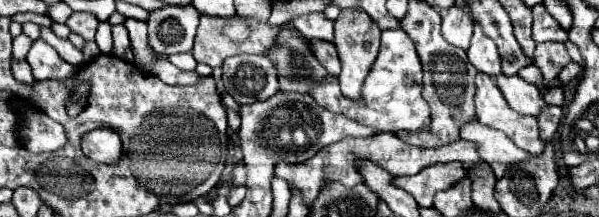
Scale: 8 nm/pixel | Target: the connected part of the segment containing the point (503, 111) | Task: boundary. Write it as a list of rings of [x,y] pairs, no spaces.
[[[478,73],[476,77],[476,119],[486,127],[504,131],[520,149],[530,155],[542,155],[544,143],[540,139],[540,129],[536,117],[520,115],[512,111],[498,85],[490,75]]]

